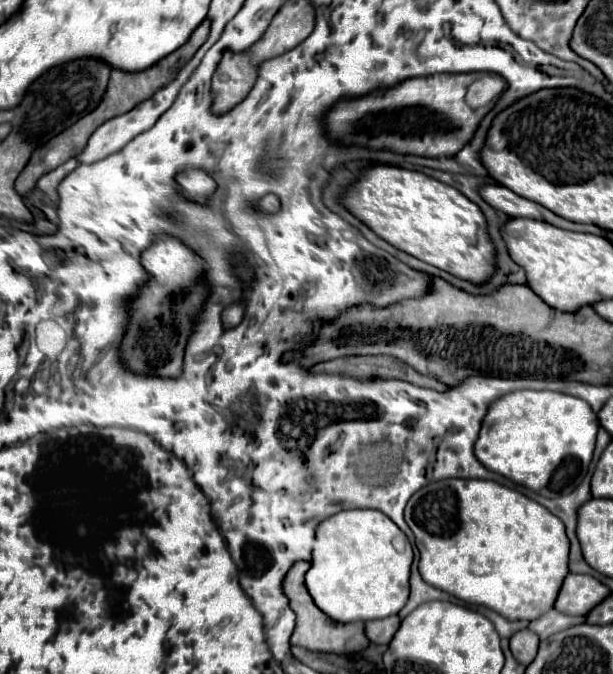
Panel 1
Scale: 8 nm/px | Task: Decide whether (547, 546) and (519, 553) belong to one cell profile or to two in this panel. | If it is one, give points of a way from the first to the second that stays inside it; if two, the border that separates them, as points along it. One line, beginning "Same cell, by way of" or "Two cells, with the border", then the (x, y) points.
Same cell, by way of (530, 547)

